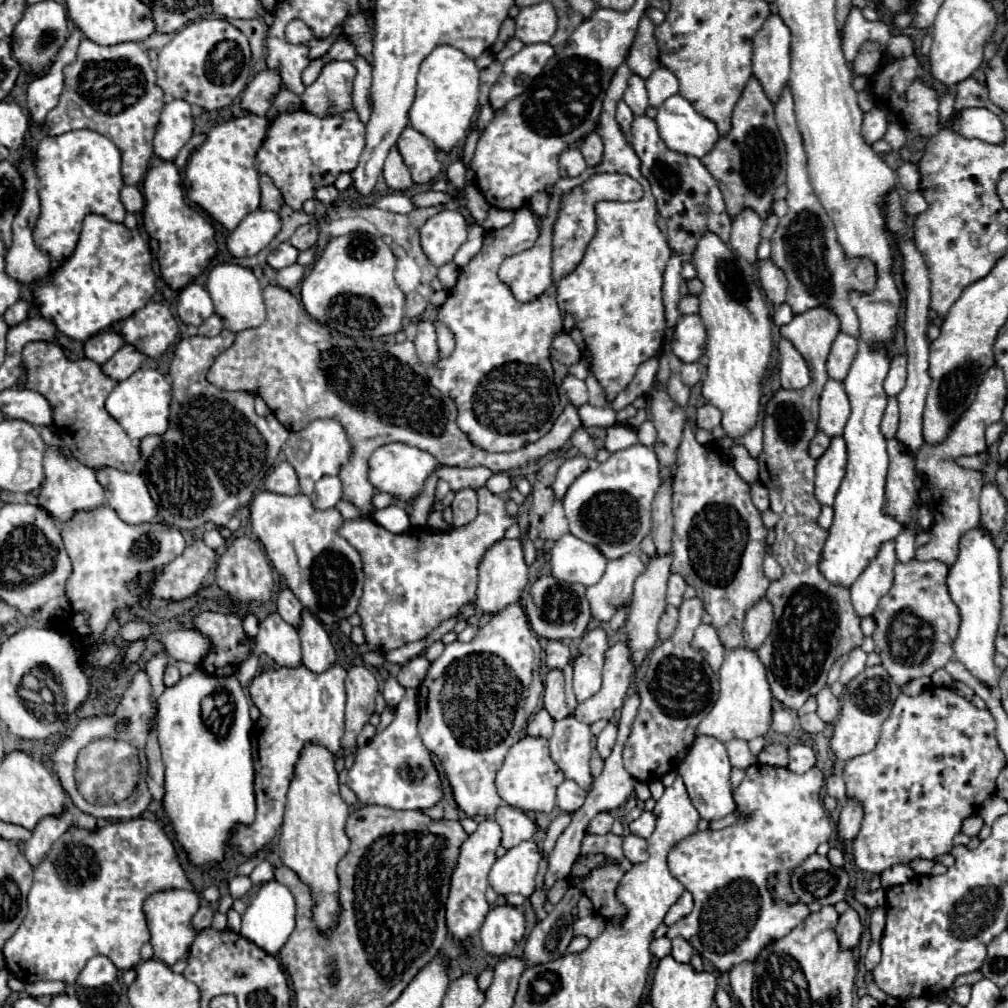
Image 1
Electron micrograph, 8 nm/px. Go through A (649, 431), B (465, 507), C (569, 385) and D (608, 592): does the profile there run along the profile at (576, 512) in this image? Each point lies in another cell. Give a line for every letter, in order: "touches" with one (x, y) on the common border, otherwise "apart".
A: touches (645, 445)
B: apart
C: apart
D: touches (622, 555)

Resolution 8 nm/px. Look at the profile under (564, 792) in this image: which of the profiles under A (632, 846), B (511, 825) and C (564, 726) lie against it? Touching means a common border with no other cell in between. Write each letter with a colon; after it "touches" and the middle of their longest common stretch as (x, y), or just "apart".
A: apart
B: apart
C: touches (576, 783)

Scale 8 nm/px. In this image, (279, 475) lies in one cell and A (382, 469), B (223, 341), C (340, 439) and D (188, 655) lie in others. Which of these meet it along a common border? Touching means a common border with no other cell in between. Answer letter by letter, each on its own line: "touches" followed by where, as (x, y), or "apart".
A: apart
B: touches (266, 476)
C: touches (295, 473)
D: apart

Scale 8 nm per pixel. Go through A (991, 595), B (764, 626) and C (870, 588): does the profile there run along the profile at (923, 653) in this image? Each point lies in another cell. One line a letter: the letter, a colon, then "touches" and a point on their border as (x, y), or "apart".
A: touches (958, 610)
B: apart
C: touches (888, 589)

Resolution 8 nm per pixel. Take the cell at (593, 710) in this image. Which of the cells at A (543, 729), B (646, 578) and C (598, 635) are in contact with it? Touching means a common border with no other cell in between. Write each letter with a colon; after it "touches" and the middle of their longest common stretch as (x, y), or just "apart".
A: apart
B: touches (631, 652)
C: touches (600, 677)

